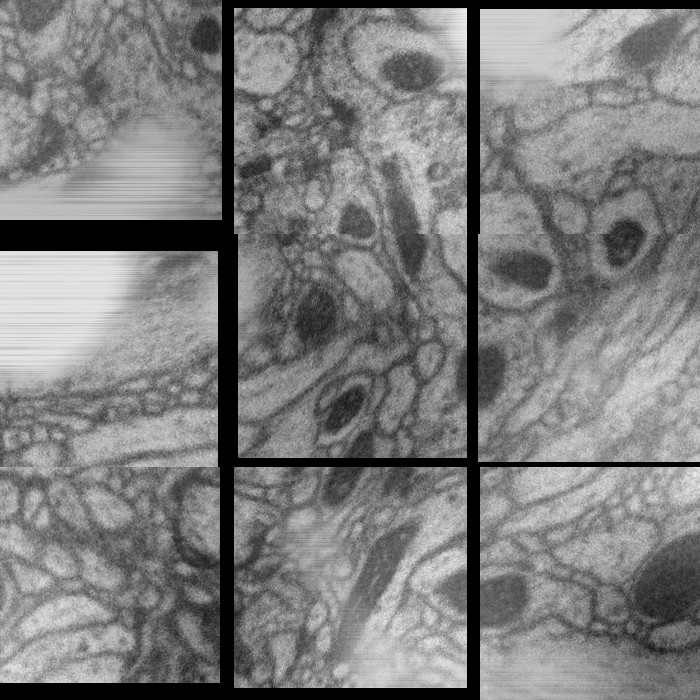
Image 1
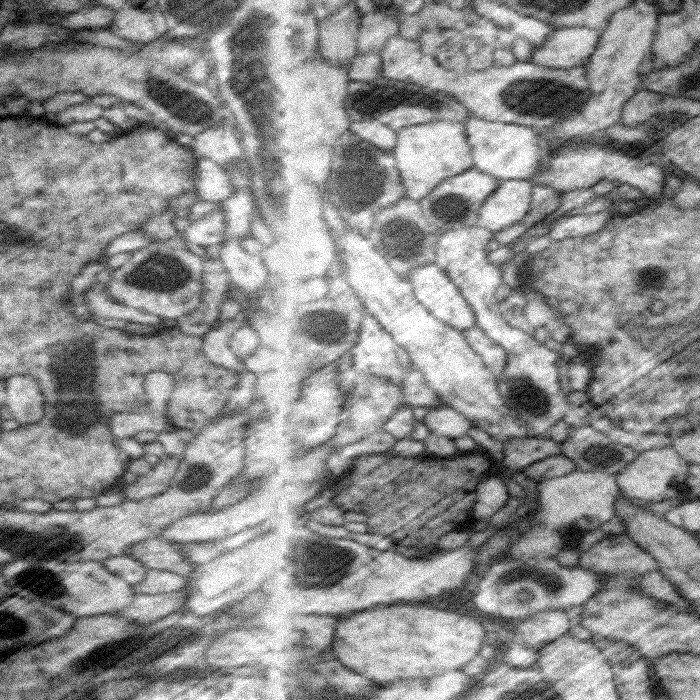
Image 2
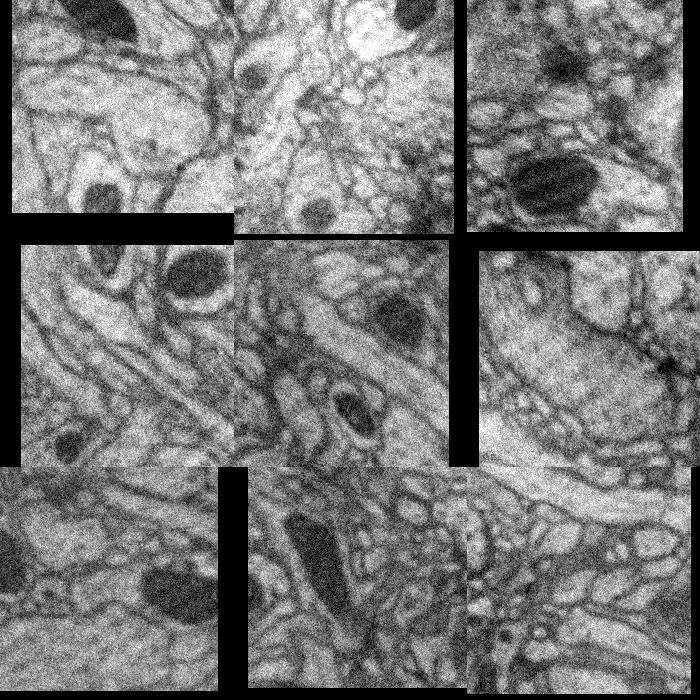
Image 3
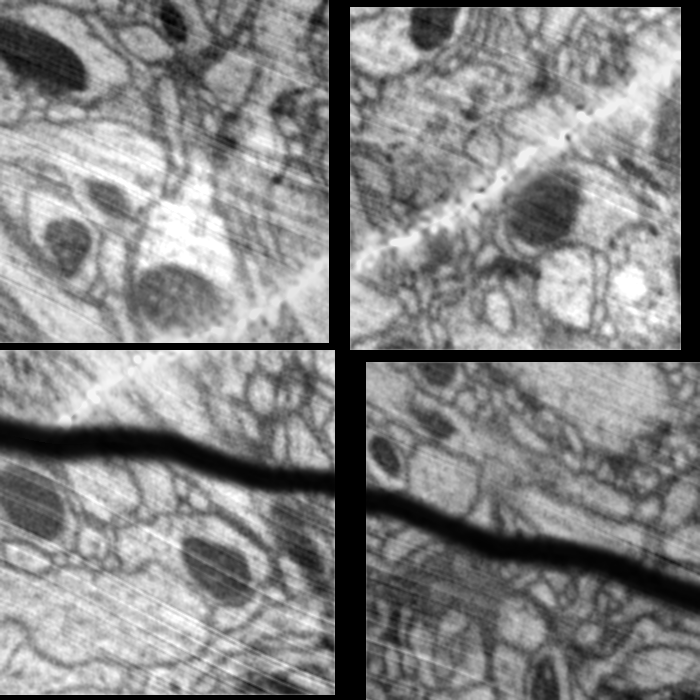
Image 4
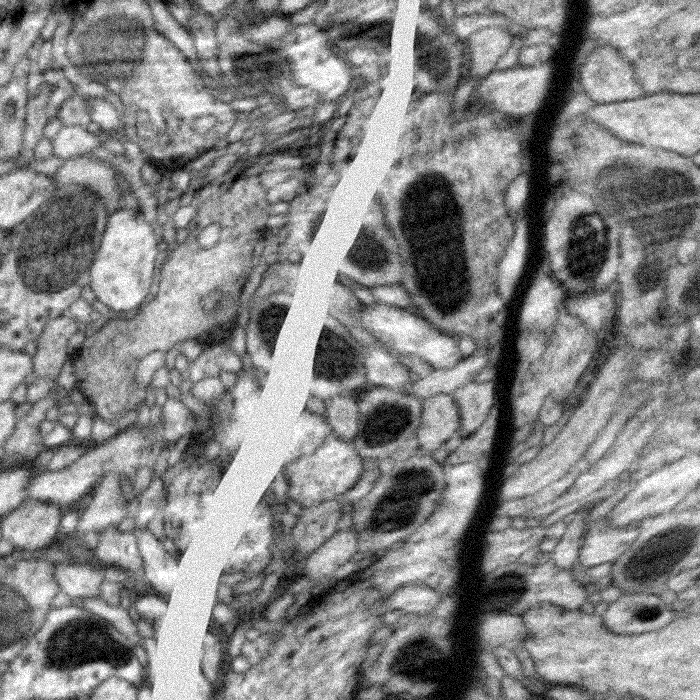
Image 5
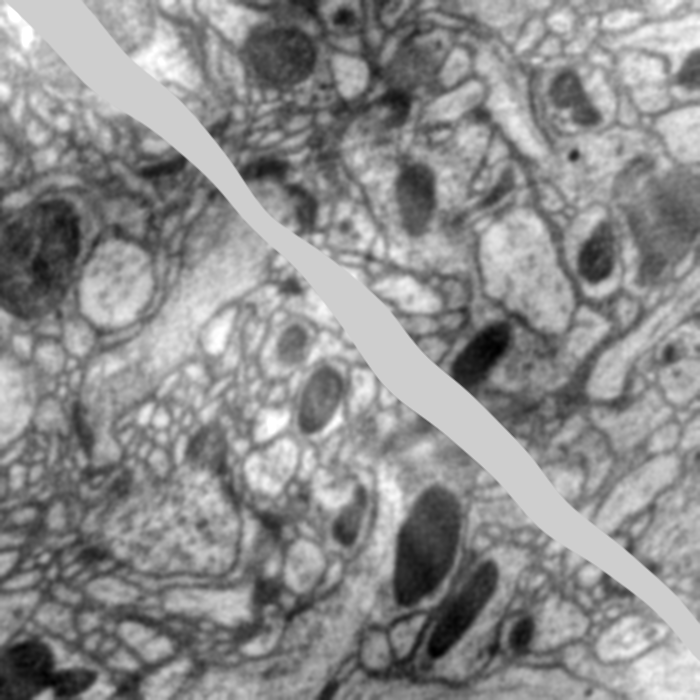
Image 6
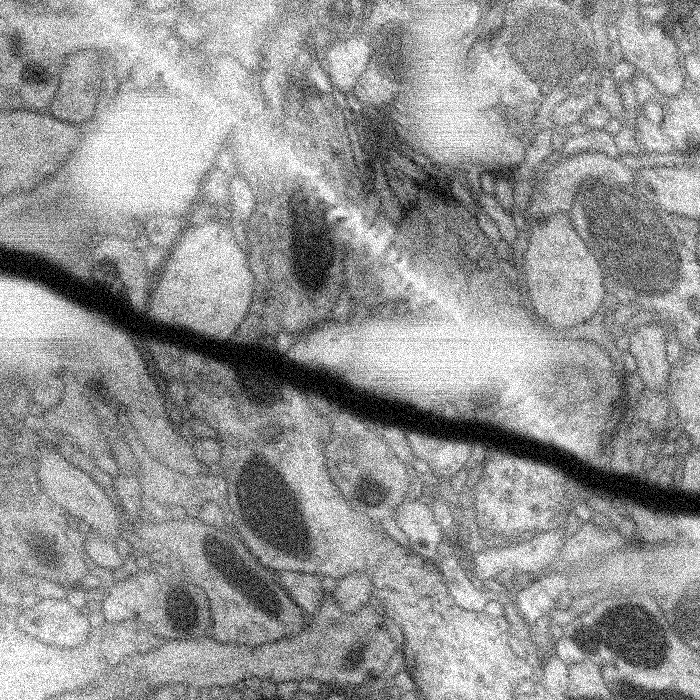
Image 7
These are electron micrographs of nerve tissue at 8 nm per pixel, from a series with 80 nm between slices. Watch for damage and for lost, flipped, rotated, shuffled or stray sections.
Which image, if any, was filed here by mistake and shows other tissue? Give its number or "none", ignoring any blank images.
2

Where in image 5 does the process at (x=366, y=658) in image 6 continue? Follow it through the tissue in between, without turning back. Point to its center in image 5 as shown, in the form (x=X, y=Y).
(x=412, y=598)

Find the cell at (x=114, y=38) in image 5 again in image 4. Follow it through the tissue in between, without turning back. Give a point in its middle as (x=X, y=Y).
(x=418, y=129)

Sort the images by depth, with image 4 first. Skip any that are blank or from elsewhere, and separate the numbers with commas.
4, 3, 1, 5, 7, 6

